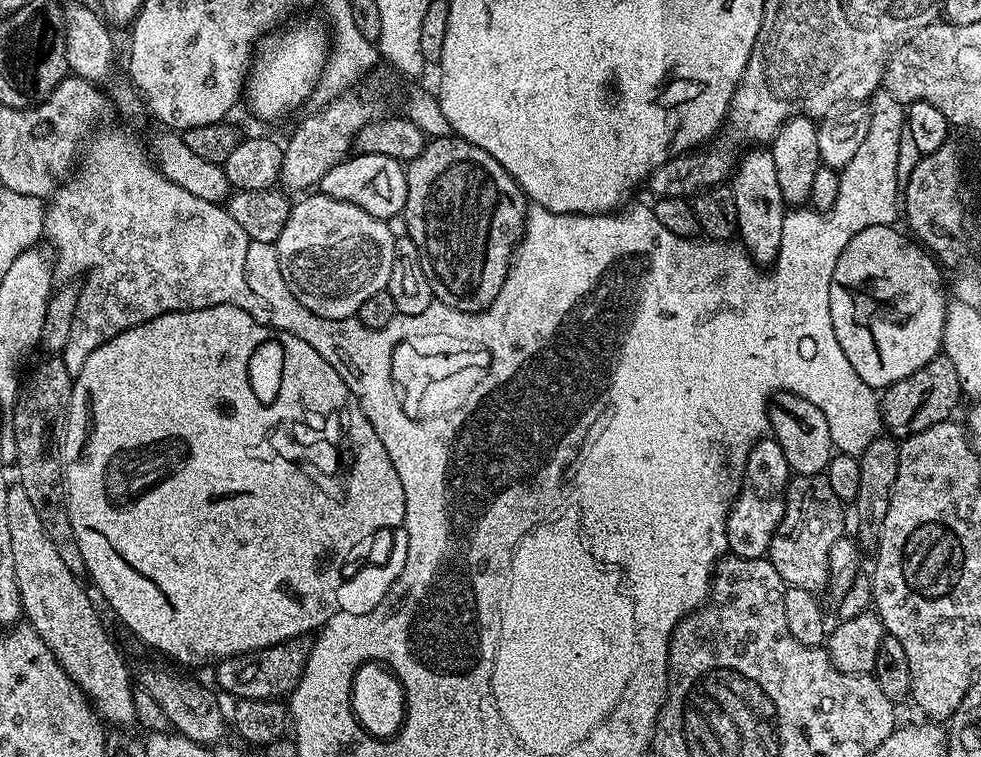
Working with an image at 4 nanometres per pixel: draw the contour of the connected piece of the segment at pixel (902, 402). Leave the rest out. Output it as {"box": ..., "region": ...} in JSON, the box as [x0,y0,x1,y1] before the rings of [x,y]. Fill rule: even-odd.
{"box":[882,354,962,438],"region":[[[943,354],[936,356],[905,380],[892,384],[882,396],[882,424],[893,437],[903,438],[949,419],[962,399],[958,373],[954,365]]]}

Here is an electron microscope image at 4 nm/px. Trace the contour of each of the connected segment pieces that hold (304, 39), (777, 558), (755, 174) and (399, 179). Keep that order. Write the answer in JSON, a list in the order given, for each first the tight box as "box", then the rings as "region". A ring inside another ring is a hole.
[{"box":[246,24,330,120],"region":[[[296,24],[289,32],[283,32],[261,56],[259,53],[246,81],[246,100],[248,96],[253,110],[264,120],[276,120],[306,103],[308,95],[321,83],[330,56],[329,33],[318,25]]]},{"box":[770,475,844,589],"region":[[[823,475],[797,476],[788,481],[784,517],[772,539],[770,559],[785,585],[815,589],[829,579],[829,552],[844,532],[844,508]]]},{"box":[735,150,786,266],"region":[[[764,150],[757,156],[748,156],[736,172],[735,213],[738,217],[738,236],[741,236],[743,247],[757,265],[768,266],[775,261],[780,252],[782,230],[786,219],[786,202],[778,186],[778,173],[774,170],[774,158],[771,151]]]},{"box":[318,153,408,222],"region":[[[378,153],[356,154],[336,164],[320,180],[318,188],[323,195],[333,196],[335,200],[345,200],[366,214],[378,217],[385,222],[399,217],[404,211],[408,197],[408,174],[405,165],[392,157]]]}]

